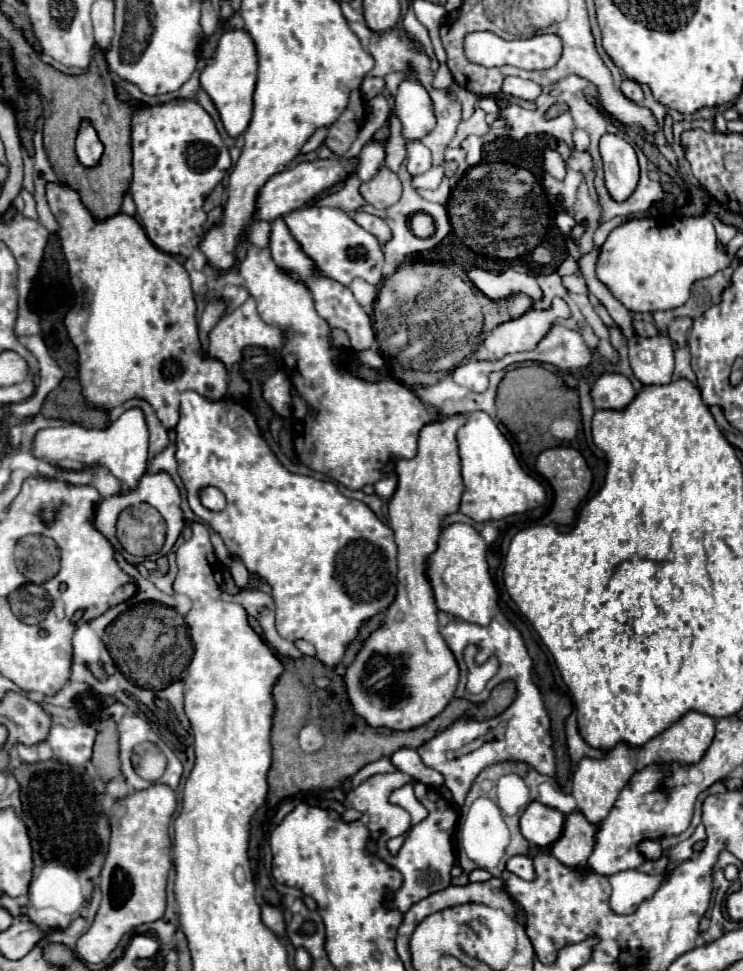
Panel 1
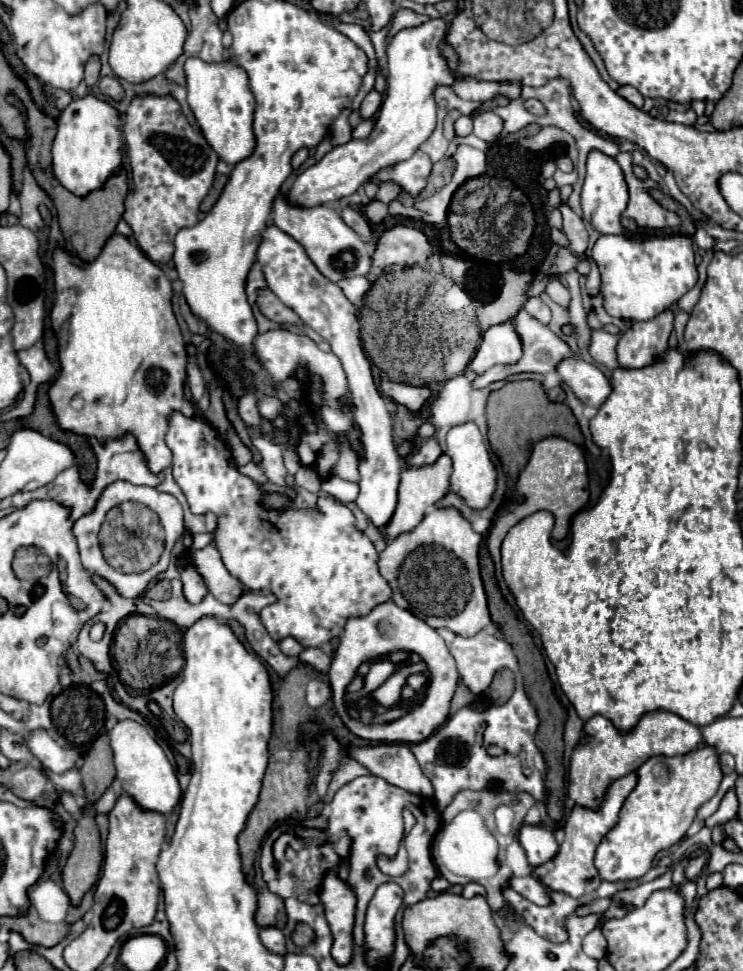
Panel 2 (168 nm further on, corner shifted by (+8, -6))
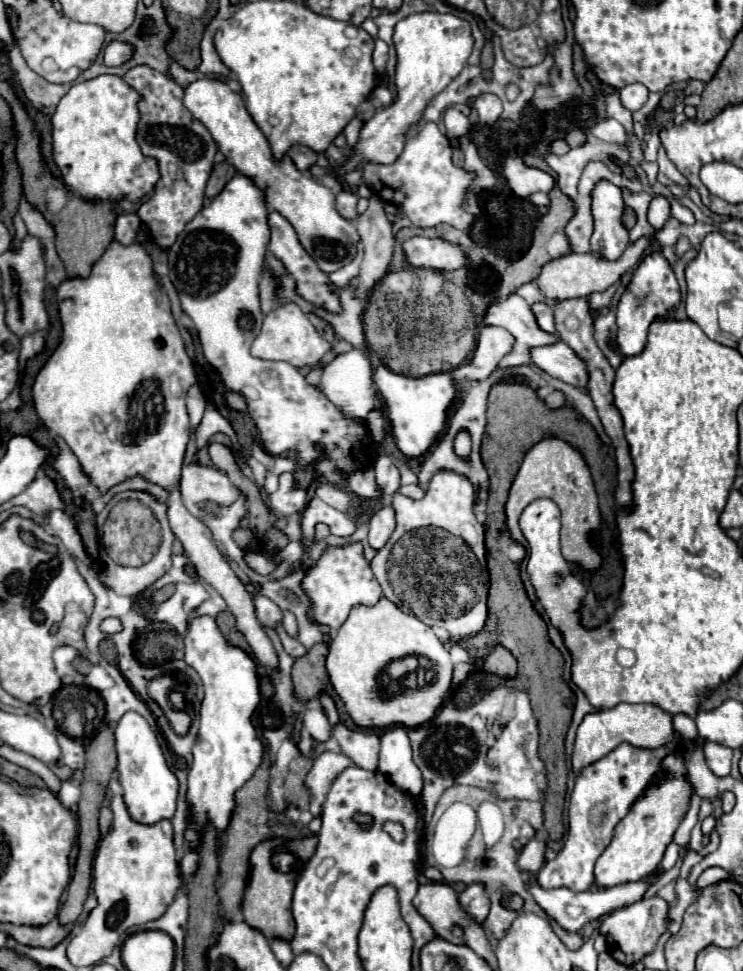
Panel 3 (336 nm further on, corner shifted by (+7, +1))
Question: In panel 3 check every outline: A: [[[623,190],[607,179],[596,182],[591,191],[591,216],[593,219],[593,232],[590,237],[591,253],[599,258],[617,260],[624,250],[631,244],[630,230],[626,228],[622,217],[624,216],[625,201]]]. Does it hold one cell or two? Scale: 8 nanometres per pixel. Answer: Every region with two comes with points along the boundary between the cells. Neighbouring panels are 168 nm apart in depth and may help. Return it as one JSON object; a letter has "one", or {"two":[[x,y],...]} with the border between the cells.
{"A":"one"}

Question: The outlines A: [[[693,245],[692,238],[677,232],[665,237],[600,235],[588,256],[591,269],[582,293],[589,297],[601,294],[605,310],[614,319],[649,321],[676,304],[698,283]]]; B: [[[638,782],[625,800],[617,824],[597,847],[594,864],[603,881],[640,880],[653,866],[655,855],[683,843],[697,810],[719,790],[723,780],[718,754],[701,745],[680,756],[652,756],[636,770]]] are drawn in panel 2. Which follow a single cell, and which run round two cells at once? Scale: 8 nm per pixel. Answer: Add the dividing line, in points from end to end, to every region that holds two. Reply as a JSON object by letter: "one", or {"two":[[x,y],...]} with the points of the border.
{"A":{"two":[[591,255],[599,271],[600,293]]},"B":"one"}

